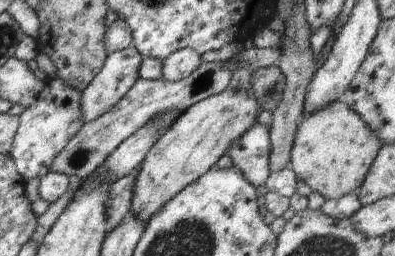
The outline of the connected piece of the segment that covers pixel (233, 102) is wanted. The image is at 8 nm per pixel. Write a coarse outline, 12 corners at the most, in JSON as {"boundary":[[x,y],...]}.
{"boundary":[[251,89],[182,112],[140,164],[148,223],[258,123]]}

